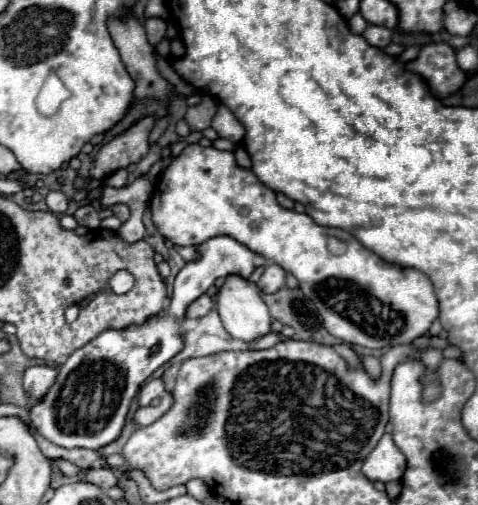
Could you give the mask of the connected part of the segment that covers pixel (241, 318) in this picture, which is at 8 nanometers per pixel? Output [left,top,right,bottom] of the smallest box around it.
[216,275,272,341]

